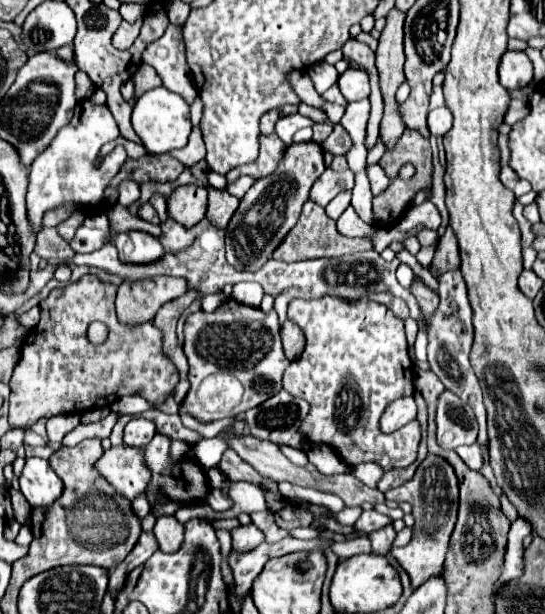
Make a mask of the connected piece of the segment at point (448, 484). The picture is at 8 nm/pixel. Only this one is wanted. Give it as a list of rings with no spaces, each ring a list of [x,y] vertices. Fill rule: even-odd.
[[[427,454],[427,458],[419,464],[415,476],[403,486],[387,490],[385,498],[407,500],[413,506],[413,510],[419,510],[419,528],[413,528],[411,542],[403,546],[403,568],[411,576],[413,588],[419,588],[419,584],[431,578],[435,572],[443,570],[445,554],[449,548],[449,536],[457,522],[457,504],[459,504],[457,476],[447,460],[435,454]]]

